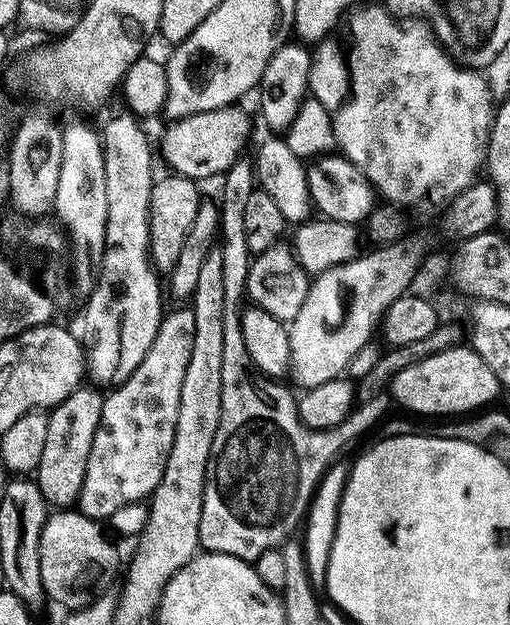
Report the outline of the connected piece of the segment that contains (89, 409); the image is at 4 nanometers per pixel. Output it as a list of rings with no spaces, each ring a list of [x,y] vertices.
[[[93,386],[79,387],[49,412],[47,443],[43,446],[43,458],[39,458],[35,481],[45,503],[54,509],[65,510],[76,505],[77,496],[81,493],[83,478],[87,474],[87,458],[91,454],[91,442],[95,438],[105,401],[105,396],[96,391],[100,392]]]

